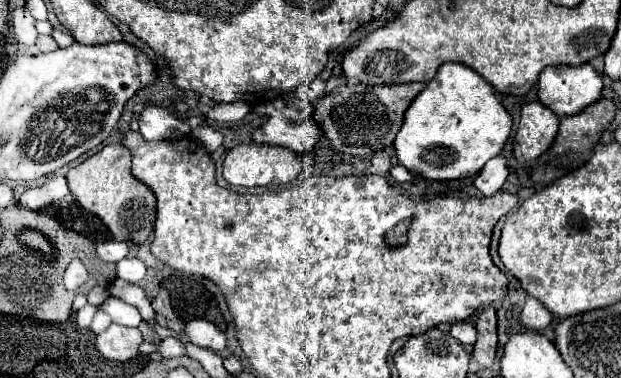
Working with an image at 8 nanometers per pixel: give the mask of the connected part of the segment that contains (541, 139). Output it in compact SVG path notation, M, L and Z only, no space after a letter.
M529 102L521 108L521 120L513 142L513 158L529 162L541 156L559 130L559 118L541 102Z

